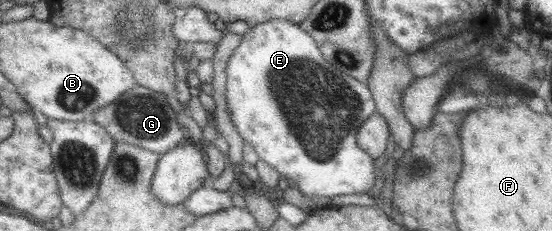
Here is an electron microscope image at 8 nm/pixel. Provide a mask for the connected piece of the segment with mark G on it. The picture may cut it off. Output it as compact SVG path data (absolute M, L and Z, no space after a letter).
M138 85L115 104L100 109L93 119L108 129L117 142L138 145L161 156L172 152L174 147L178 148L187 138L186 128L180 125L178 113L170 105L168 97L145 86Z

